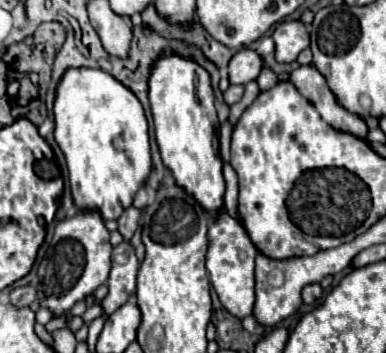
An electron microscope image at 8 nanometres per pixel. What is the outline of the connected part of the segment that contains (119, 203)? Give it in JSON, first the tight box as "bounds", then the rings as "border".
{"bounds":[54,68,152,220],"border":[[[68,68],[56,88],[56,100],[54,100],[54,122],[56,122],[56,128],[54,128],[54,138],[58,142],[58,146],[62,148],[64,156],[66,156],[66,164],[68,164],[68,172],[70,172],[70,190],[72,190],[72,198],[74,198],[74,204],[80,208],[80,210],[100,210],[102,218],[104,220],[118,220],[120,214],[132,204],[134,200],[134,194],[138,192],[138,188],[146,182],[148,174],[150,174],[150,166],[152,166],[152,160],[150,160],[150,136],[148,136],[148,120],[146,120],[146,114],[144,114],[144,108],[140,104],[140,100],[136,98],[136,94],[132,94],[132,90],[128,90],[128,86],[124,86],[122,82],[116,82],[116,78],[112,78],[112,74],[104,72],[104,70],[98,70],[98,68]]]}

